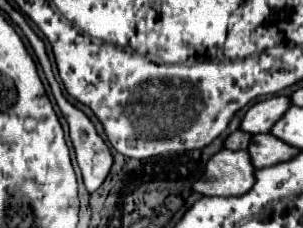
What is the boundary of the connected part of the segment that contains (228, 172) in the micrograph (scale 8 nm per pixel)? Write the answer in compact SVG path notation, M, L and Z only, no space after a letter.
M221 150L209 158L203 176L193 182L193 190L203 196L241 196L255 184L253 170L245 150Z

